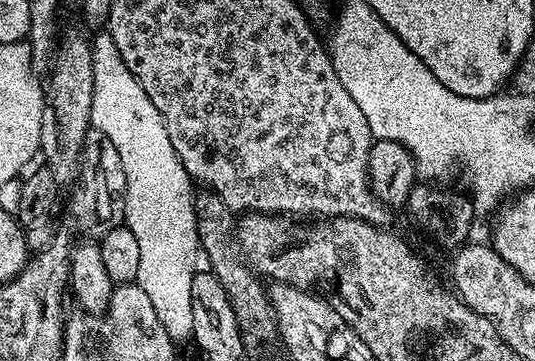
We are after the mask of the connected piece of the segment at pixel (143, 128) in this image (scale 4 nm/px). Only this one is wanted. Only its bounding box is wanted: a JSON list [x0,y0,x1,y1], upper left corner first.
[95,35,195,331]

